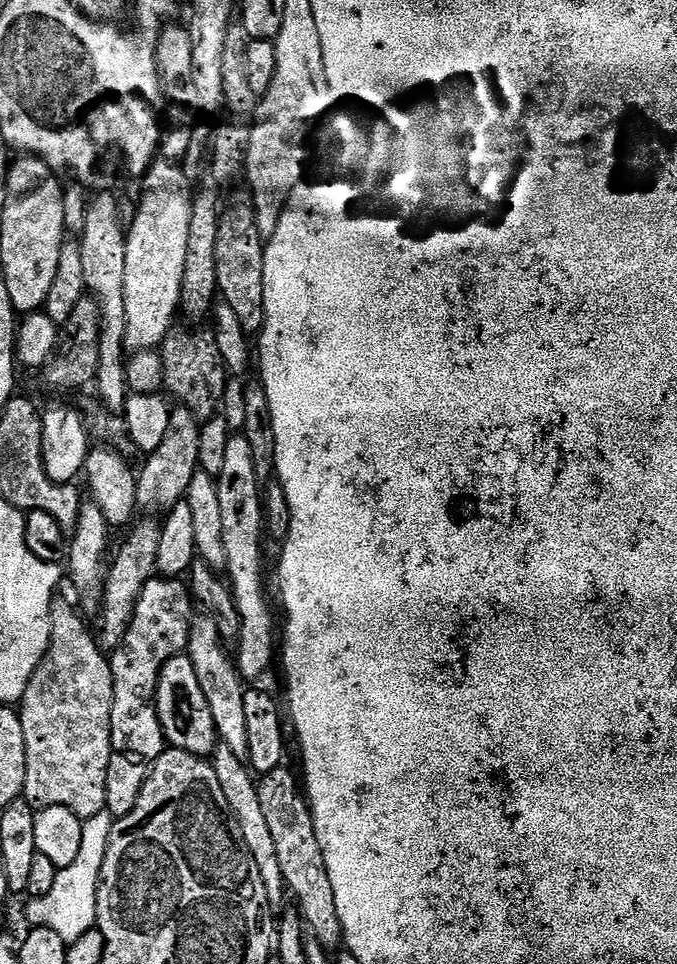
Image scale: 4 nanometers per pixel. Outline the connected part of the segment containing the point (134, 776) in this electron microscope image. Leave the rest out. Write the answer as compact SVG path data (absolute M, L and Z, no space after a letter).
M183 579L149 580L138 598L124 641L111 653L114 710L112 757L106 778L106 811L113 818L125 816L134 810L152 763L166 751L164 731L156 709L156 691L162 666L187 649L194 619L192 606L194 610L194 599L189 585Z

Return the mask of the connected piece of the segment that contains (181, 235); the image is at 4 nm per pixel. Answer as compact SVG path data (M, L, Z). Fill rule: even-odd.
M157 159L142 177L144 197L136 208L136 217L132 220L132 228L127 229L126 239L126 334L125 349L132 352L156 350L163 345L168 333L174 327L172 319L178 316L180 307L180 291L182 290L182 274L186 265L186 250L190 235L190 218L194 197L190 181L186 178L183 167L179 163Z

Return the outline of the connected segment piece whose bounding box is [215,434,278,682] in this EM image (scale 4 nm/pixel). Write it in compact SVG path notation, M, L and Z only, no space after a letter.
M243 434L229 435L226 442L226 459L222 465L222 474L215 477L218 490L218 502L222 506L222 540L226 546L227 579L237 612L241 620L240 640L234 649L234 663L243 679L256 680L278 656L278 624L272 621L272 612L268 609L268 600L264 597L264 540L266 541L266 504L262 499L262 481L254 474L254 453L250 451L250 442Z

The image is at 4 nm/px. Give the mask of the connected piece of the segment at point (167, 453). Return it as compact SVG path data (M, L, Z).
M183 406L172 408L170 427L162 437L158 450L147 453L144 469L139 469L136 477L136 507L148 514L167 513L188 495L188 487L200 466L198 458L198 438L200 437L201 421L190 414Z

